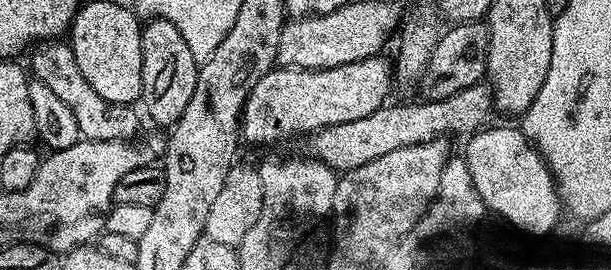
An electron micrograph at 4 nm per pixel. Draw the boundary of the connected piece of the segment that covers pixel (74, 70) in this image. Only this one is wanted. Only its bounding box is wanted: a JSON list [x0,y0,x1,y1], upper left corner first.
[29,39,139,142]

